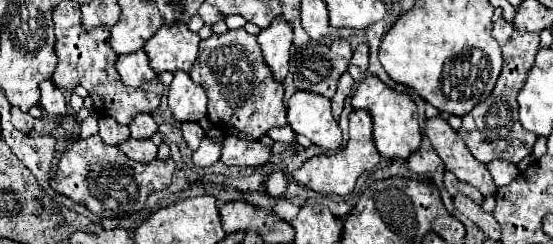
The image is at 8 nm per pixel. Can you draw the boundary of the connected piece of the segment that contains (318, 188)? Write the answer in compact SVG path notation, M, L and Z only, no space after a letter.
M353 110L351 112L351 136L349 136L347 146L343 150L339 150L339 154L325 154L325 156L309 158L299 170L293 172L293 178L299 184L309 186L315 192L347 196L349 192L353 192L357 178L365 170L371 170L373 166L377 166L379 160L381 160L381 156L379 156L375 142L373 142L373 118L371 118L371 114L367 114L365 110Z

